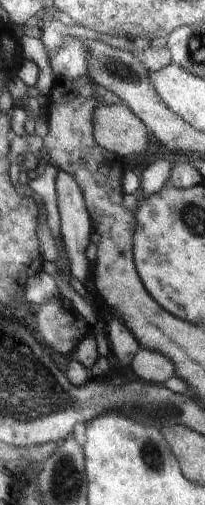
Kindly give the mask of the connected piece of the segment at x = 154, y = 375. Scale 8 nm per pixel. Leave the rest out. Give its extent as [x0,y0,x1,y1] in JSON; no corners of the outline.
[129,347,175,385]

